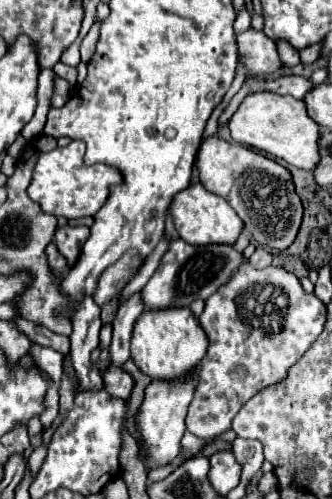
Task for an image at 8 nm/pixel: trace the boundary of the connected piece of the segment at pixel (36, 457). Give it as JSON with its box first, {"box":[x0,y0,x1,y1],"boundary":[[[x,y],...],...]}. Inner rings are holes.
{"box":[28,445,47,479],"boundary":[[[41,445],[38,448],[36,448],[32,452],[31,456],[29,457],[28,464],[29,464],[29,468],[30,468],[30,471],[32,473],[33,479],[38,474],[38,472],[41,468],[41,465],[44,462],[46,454],[47,454],[47,447],[44,445]]]}

